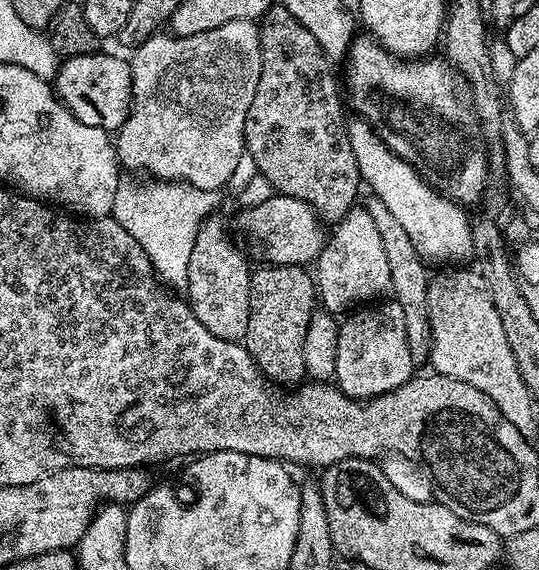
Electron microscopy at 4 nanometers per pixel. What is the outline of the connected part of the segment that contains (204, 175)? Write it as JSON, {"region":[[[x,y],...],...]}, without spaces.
{"region":[[[232,20],[230,24],[181,38],[171,32],[157,32],[131,51],[130,61],[132,107],[127,120],[114,134],[121,167],[125,171],[145,170],[156,180],[182,182],[199,190],[223,191],[246,154],[246,112],[250,112],[262,72],[259,25],[253,20]]]}

